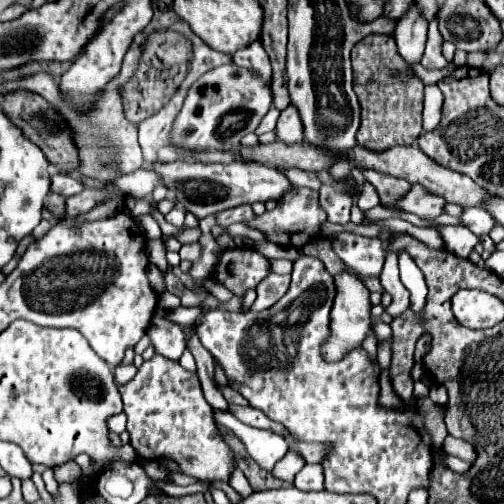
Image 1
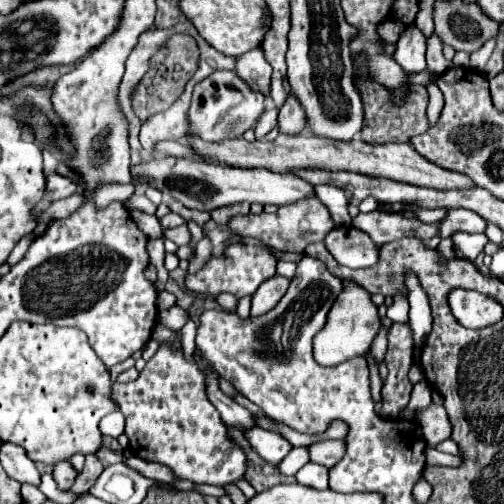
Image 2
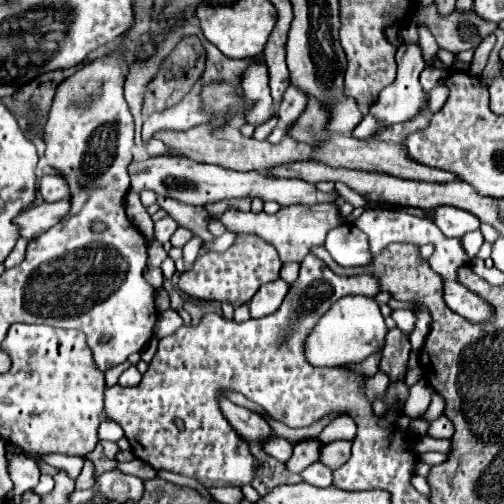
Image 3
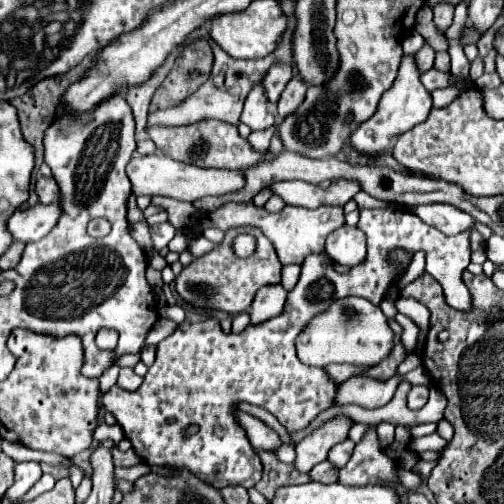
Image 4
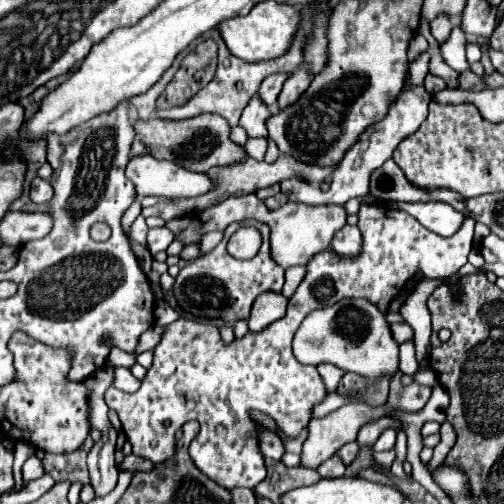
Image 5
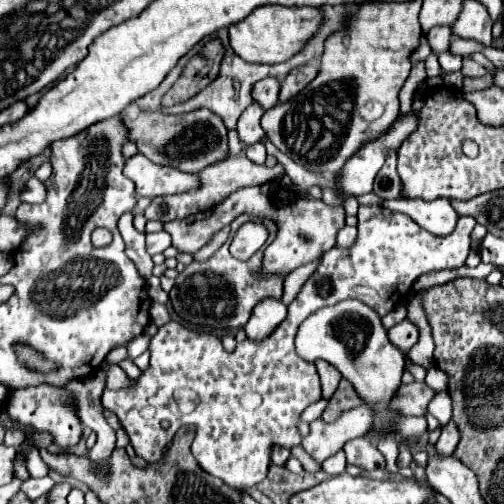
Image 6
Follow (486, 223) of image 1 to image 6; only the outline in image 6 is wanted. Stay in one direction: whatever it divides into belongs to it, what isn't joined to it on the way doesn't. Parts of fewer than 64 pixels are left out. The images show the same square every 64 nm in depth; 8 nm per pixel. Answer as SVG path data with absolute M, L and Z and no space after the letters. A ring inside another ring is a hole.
M402 198L402 200L386 200L386 208L394 212L404 212L408 214L416 224L420 224L424 230L436 234L436 236L448 236L454 232L458 214L450 206L448 198L440 200L420 200L420 198Z

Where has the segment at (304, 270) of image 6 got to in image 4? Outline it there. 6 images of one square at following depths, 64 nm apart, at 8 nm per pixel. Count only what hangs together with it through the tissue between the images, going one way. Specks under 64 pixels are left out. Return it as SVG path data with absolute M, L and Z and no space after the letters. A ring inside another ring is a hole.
M294 264L284 266L282 268L282 284L284 284L284 288L292 290L292 286L296 286L298 276L300 276L300 266L294 266Z

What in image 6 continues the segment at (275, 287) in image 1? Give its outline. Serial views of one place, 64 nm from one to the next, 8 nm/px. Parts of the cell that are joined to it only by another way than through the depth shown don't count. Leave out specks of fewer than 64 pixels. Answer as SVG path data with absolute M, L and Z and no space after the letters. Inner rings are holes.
M262 300L256 304L256 310L252 310L252 316L244 326L244 330L248 338L262 340L264 336L268 336L268 332L272 332L272 328L276 328L276 324L284 320L284 316L286 304L282 300Z

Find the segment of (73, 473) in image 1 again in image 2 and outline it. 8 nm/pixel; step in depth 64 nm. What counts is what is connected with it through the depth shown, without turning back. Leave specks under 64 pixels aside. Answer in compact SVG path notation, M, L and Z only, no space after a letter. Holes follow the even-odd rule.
M68 462L56 464L56 466L54 466L54 472L52 472L52 476L54 476L54 480L56 480L56 484L58 484L60 490L70 490L70 486L74 484L76 474L78 474L78 472L76 472L74 466L68 464Z

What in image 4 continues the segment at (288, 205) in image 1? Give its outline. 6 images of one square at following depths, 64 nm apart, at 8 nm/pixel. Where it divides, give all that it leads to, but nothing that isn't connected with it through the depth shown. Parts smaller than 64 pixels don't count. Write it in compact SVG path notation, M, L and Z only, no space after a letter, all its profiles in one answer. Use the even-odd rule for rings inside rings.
M226 204L224 208L218 208L212 214L206 214L202 218L202 228L206 226L218 226L222 230L228 230L232 226L254 226L260 228L262 234L274 244L276 254L282 264L302 264L308 254L322 252L326 236L340 228L344 224L344 212L340 206L320 206L314 210L302 208L302 206L284 206L280 212L270 214L264 208L256 208L254 204Z

